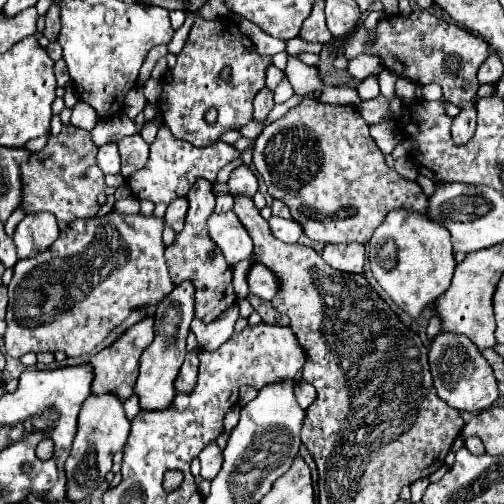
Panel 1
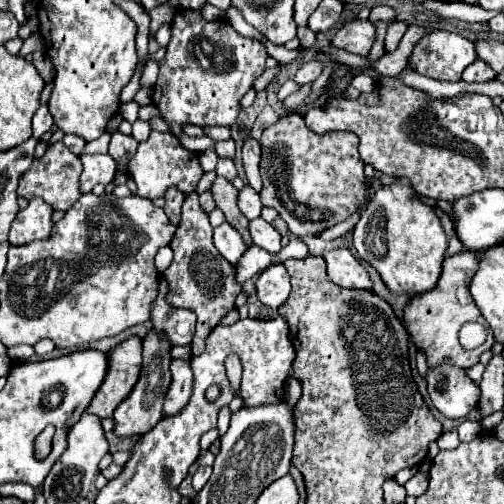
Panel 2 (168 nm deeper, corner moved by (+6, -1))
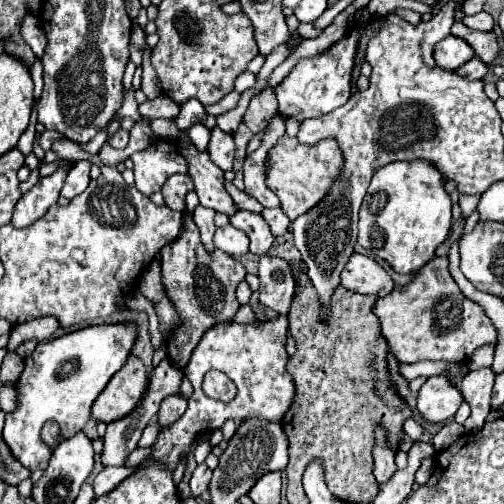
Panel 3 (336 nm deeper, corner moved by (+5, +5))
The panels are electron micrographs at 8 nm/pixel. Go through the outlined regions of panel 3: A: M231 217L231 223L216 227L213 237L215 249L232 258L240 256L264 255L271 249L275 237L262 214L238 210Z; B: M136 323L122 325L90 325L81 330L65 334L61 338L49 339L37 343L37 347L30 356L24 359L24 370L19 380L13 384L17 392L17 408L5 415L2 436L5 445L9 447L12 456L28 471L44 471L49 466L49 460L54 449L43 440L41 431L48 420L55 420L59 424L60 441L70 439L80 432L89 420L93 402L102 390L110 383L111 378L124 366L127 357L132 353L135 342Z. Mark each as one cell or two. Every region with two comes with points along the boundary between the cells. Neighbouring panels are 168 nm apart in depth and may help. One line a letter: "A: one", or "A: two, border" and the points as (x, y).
A: two, border (229, 223), (240, 229), (247, 236), (250, 253)
B: one

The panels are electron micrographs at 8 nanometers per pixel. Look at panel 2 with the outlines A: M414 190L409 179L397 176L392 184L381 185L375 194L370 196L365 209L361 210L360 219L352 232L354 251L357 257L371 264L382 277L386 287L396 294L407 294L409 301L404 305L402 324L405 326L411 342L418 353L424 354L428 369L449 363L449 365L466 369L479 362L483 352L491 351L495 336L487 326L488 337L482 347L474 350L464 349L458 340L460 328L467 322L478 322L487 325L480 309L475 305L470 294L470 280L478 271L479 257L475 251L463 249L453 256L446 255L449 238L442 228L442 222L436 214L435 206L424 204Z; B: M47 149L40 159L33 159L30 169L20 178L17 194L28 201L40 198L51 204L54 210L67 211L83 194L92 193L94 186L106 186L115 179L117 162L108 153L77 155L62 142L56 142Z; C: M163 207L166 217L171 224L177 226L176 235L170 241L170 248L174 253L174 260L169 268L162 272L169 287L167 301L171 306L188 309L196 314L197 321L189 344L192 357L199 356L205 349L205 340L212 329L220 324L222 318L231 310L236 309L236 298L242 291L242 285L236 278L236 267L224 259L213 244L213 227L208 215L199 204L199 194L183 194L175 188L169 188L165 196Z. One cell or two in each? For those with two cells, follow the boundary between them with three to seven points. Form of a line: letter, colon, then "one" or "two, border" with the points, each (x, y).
A: two, border (446, 255), (442, 261), (441, 271), (436, 284), (425, 292), (414, 293), (409, 297)
B: two, border (79, 155), (82, 169), (78, 179), (78, 188), (83, 193)
C: two, border (187, 195), (181, 205), (180, 220), (177, 226)

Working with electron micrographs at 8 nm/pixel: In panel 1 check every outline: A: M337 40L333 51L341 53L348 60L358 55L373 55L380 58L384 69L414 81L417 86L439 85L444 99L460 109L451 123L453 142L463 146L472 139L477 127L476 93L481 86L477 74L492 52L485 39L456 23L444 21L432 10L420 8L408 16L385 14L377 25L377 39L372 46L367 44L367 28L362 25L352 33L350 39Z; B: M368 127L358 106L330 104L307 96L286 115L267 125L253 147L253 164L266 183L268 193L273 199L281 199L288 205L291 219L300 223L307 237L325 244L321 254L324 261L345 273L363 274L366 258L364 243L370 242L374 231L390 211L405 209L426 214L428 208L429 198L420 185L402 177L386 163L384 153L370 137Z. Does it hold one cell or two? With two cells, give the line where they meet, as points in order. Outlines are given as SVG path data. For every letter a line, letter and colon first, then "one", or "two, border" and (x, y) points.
A: one
B: two, border (325, 244), (353, 241), (363, 244)

